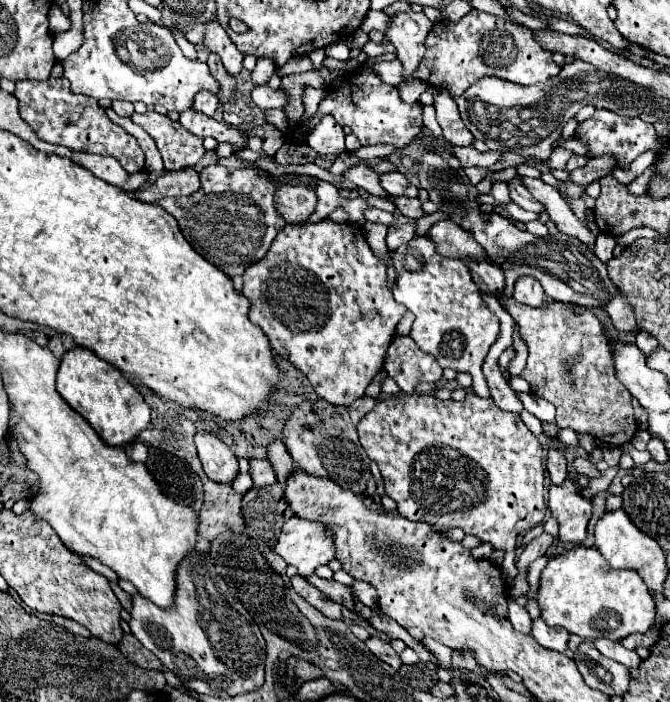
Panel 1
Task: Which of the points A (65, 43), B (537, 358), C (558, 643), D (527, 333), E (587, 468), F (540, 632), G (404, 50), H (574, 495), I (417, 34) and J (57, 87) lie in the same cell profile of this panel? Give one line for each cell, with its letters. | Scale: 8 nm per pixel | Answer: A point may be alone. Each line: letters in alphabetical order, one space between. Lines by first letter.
A
B D
C F
E
G I
H
J

